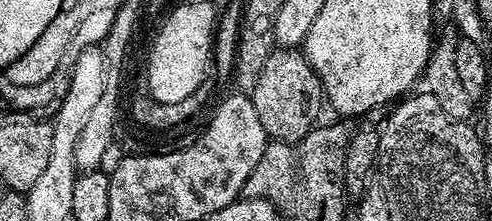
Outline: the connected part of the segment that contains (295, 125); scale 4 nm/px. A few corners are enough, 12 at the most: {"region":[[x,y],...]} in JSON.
{"region":[[275,49],[252,92],[271,140],[301,144],[324,108],[298,49]]}

